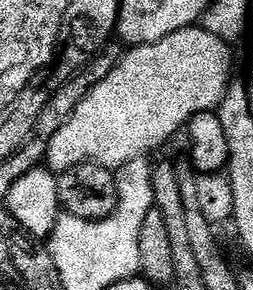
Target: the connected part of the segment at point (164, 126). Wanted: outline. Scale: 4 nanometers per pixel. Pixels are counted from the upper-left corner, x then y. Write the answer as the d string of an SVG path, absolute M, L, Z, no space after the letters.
M200 25L178 29L178 33L162 37L162 41L133 46L110 75L90 89L66 125L62 125L62 129L58 129L58 133L47 140L47 170L63 173L83 163L97 163L109 169L119 169L132 159L151 156L151 151L158 150L167 139L174 138L179 131L181 134L198 113L219 108L228 92L228 74L232 71L232 55L228 47L225 40L205 31Z

